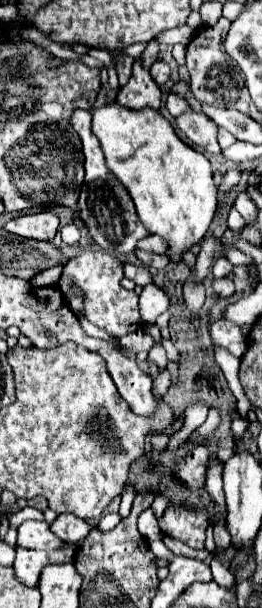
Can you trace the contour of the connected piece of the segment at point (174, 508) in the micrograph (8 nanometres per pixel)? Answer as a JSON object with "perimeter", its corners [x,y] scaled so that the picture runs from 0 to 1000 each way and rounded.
{"perimeter":[[[649,829],[611,849],[603,862],[634,882],[672,885],[725,901],[779,901],[794,868],[786,839],[740,839],[710,829]]]}

